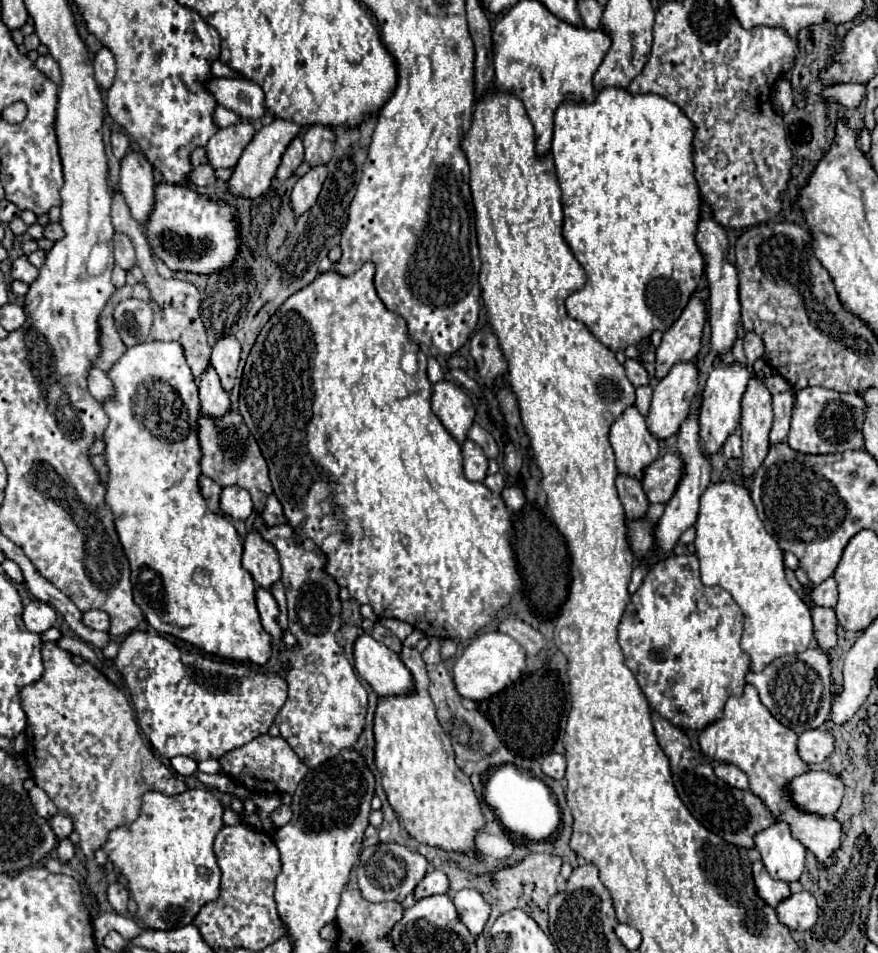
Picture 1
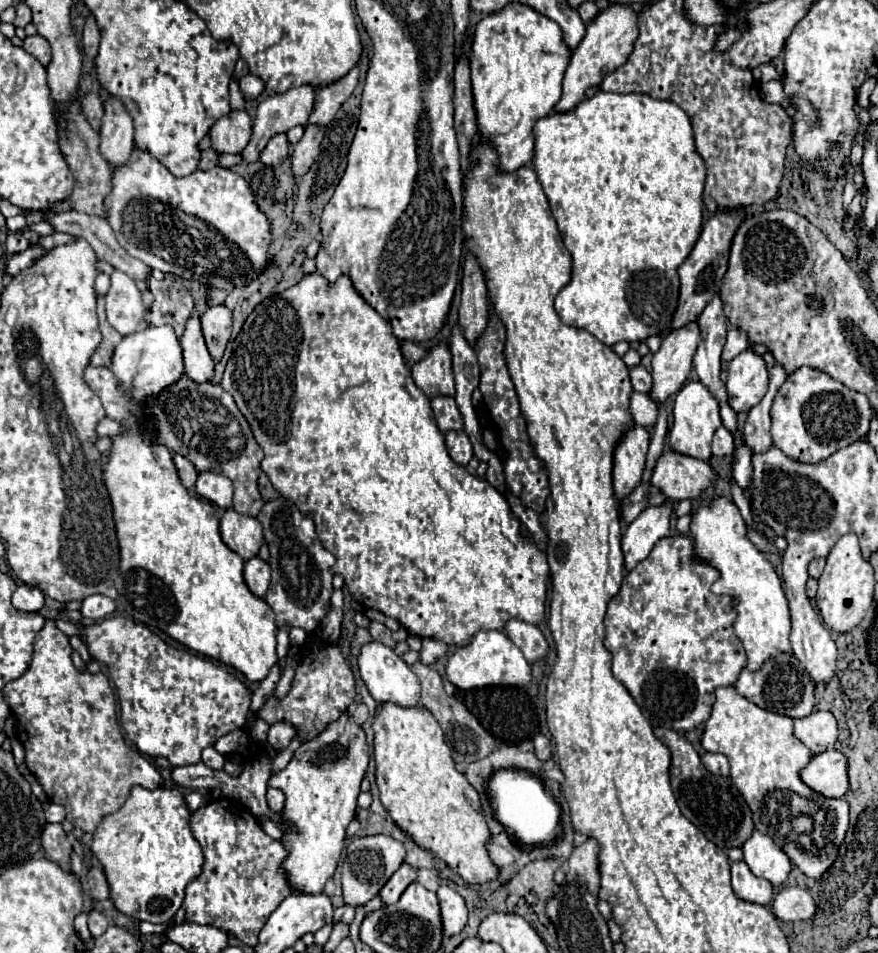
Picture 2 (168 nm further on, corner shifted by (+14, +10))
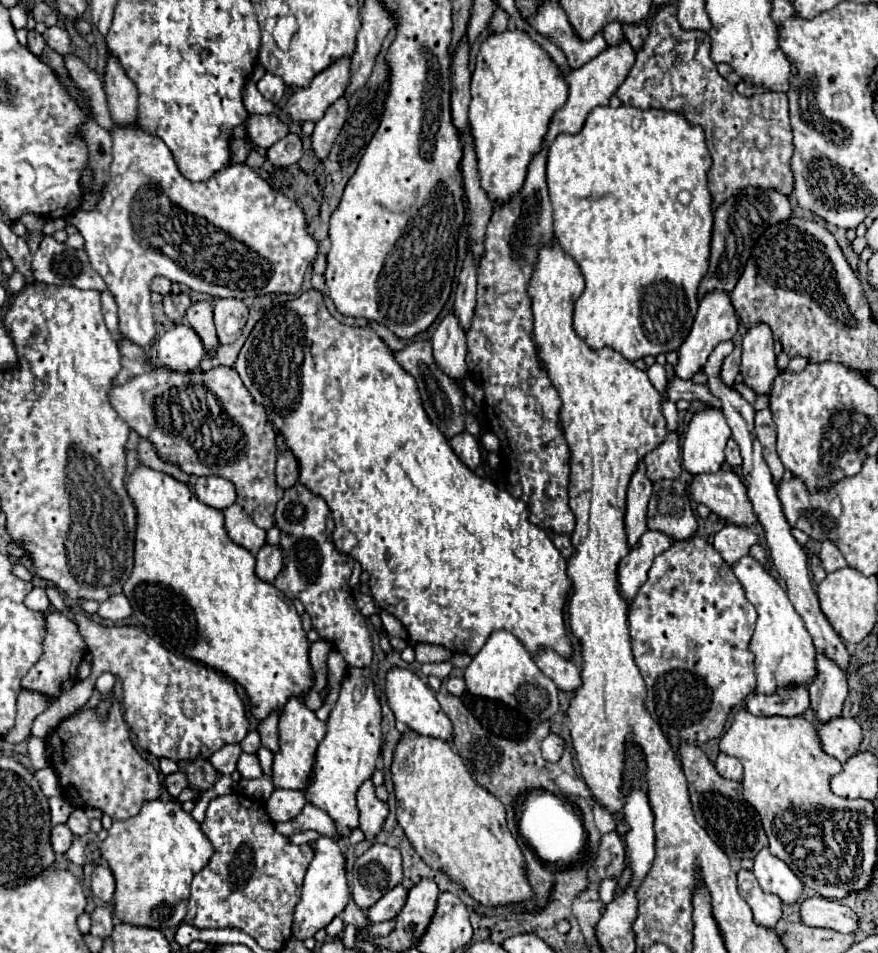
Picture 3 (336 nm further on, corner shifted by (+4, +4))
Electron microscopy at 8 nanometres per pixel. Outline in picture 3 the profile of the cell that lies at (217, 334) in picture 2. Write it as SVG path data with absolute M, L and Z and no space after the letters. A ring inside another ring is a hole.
M218 298L214 304L214 322L220 344L232 344L248 320L248 306L236 298Z

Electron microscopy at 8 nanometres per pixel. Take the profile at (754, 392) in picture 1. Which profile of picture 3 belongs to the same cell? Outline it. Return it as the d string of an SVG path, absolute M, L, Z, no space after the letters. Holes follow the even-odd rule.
M756 324L750 328L742 340L742 366L740 374L744 376L746 386L758 394L770 394L776 368L774 340L768 324Z

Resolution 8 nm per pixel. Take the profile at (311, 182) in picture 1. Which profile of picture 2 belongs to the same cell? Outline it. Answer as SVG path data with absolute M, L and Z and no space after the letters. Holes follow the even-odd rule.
M306 126L304 136L294 146L294 154L292 154L292 174L294 176L304 176L306 170L310 170L310 166L314 164L320 152L322 138L324 138L322 126Z

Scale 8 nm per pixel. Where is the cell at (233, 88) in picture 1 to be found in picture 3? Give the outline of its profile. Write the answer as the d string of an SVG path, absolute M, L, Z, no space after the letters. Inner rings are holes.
M266 72L260 80L258 80L258 92L272 102L278 102L284 94L286 94L286 84L280 76Z

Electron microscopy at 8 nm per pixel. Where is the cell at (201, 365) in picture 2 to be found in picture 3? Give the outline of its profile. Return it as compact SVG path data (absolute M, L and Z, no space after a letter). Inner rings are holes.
M198 300L192 302L186 312L186 322L198 332L198 336L204 342L204 348L212 352L218 346L218 336L212 320L212 302L210 300Z

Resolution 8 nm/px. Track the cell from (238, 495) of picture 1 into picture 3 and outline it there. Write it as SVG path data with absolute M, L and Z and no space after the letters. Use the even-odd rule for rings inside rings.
M206 476L206 478L194 478L192 480L192 492L196 498L212 508L224 510L230 504L236 502L236 490L234 484L220 478L220 476Z

